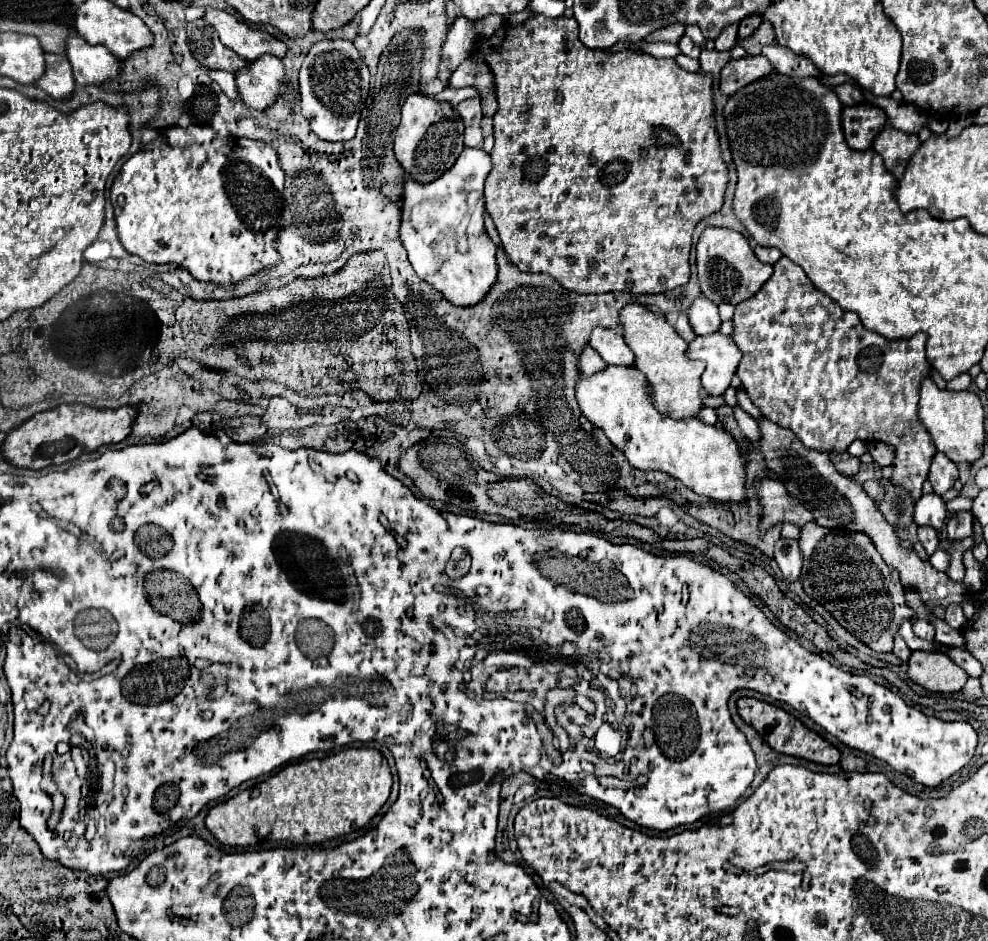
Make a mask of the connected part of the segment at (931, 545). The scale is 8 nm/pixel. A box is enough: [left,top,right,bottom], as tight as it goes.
[917,527,939,555]

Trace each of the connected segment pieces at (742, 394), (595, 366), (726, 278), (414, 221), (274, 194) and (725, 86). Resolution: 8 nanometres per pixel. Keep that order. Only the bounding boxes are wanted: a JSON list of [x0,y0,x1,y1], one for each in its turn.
[[737,389,761,419],[577,345,605,375],[697,227,773,305],[399,149,497,305],[111,125,285,287],[719,55,773,95]]

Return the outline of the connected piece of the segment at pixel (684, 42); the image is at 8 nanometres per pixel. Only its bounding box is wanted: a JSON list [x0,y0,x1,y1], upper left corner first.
[679,35,701,59]

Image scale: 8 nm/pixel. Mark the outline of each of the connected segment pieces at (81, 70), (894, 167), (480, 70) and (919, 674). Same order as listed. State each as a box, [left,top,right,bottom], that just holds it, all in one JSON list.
[[65,35,119,85],[873,127,921,179],[449,57,498,117],[907,651,969,693]]

